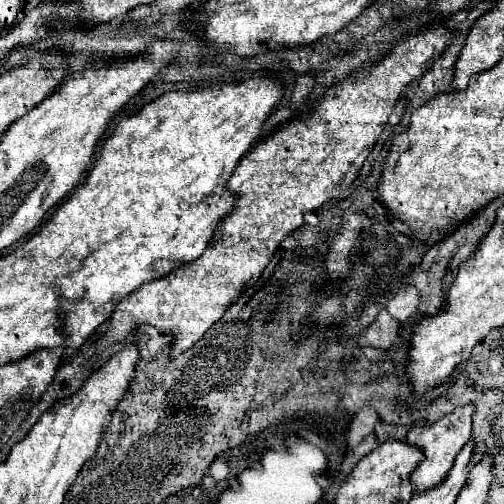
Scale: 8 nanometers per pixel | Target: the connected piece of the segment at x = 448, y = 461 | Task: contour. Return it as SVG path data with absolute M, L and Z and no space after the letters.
M465 405L465 407L455 409L451 415L441 417L435 425L429 425L429 427L413 427L409 431L407 443L419 447L423 451L423 455L425 455L425 459L421 461L421 465L411 475L411 483L415 485L413 487L415 493L427 491L427 489L437 487L437 485L441 485L445 481L445 477L449 475L449 471L451 471L453 463L455 463L457 453L465 447L465 443L471 437L471 415L473 415L473 411L475 411L473 405Z

